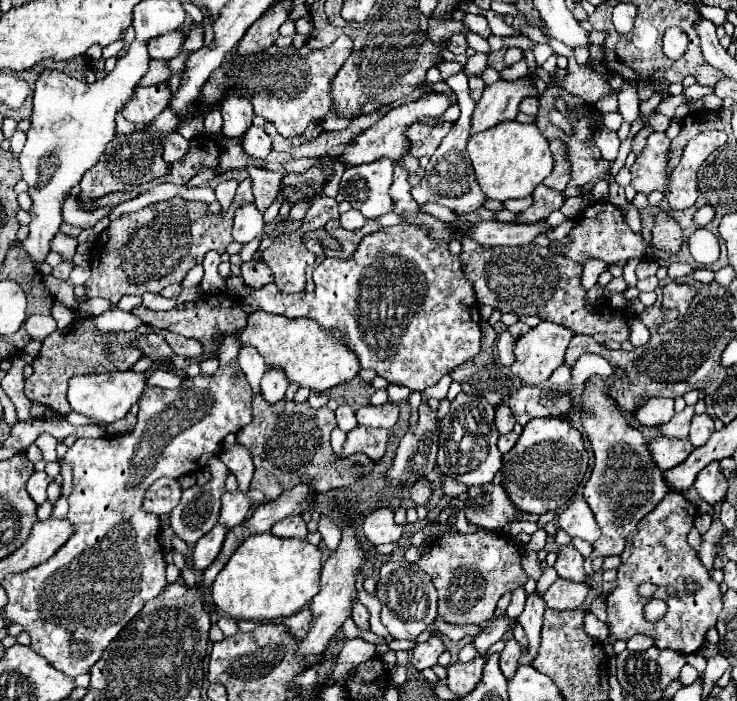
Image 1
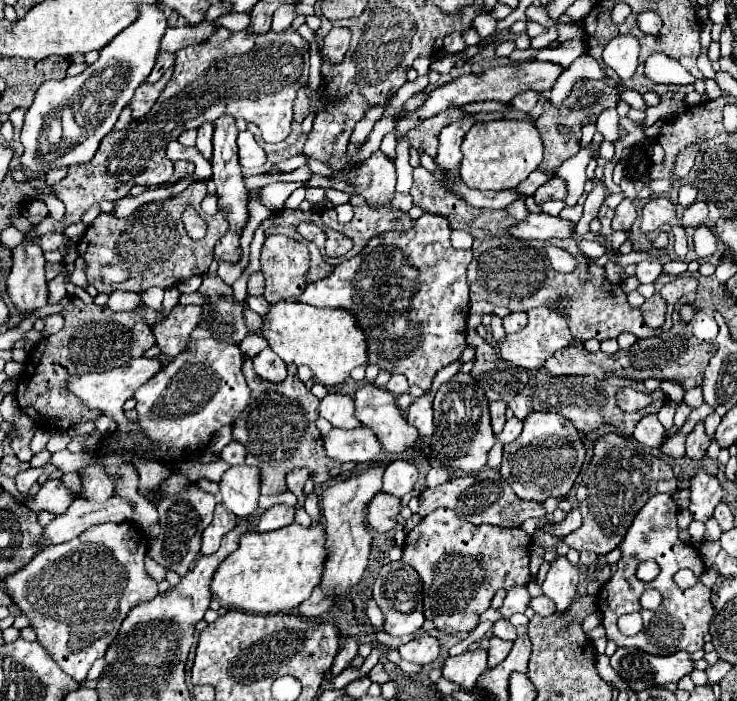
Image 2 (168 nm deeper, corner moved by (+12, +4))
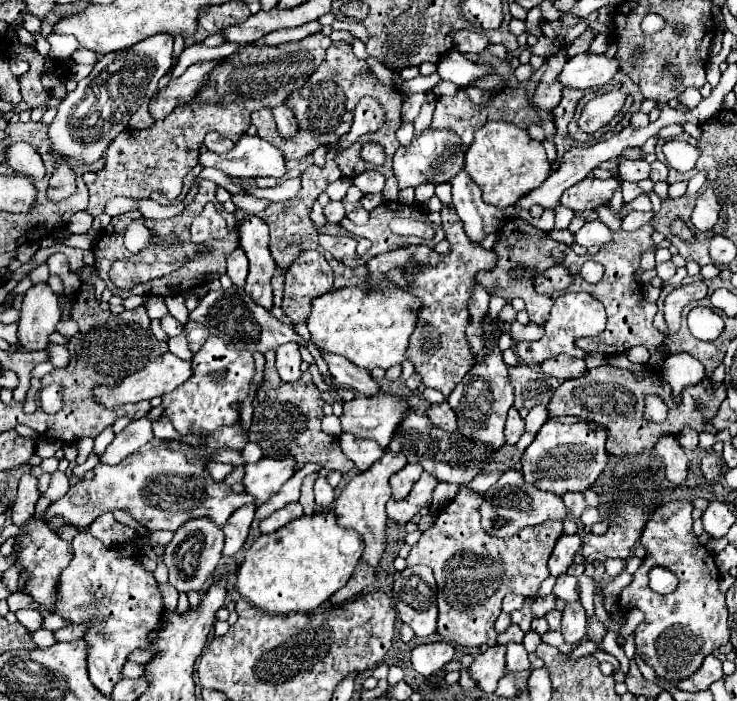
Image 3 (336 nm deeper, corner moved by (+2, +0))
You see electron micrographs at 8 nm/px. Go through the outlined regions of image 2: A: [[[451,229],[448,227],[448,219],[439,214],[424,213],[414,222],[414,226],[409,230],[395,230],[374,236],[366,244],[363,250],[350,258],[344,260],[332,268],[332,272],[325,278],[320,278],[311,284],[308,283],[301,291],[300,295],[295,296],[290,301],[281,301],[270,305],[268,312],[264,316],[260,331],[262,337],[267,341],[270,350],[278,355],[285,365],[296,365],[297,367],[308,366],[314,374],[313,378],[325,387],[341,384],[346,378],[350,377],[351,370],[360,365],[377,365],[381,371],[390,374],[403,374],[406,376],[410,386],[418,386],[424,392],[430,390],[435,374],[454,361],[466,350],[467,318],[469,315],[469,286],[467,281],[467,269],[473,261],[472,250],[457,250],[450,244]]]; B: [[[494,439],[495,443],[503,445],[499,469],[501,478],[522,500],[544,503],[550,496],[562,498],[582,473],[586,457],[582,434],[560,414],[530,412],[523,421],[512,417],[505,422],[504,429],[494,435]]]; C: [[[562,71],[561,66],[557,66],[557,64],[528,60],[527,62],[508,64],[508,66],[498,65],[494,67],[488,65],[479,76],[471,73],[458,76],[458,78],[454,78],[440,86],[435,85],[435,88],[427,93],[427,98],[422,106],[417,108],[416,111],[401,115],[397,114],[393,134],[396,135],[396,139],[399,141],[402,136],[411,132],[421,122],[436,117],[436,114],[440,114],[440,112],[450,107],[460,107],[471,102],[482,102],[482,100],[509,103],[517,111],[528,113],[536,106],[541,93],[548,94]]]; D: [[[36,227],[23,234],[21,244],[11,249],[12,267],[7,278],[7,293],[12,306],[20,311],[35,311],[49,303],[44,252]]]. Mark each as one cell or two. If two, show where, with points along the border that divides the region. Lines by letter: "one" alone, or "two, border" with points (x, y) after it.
A: two, border (293, 299), (317, 307), (347, 310), (363, 334), (367, 364)
B: two, border (523, 421), (521, 431), (515, 439), (503, 445)
C: two, border (541, 92), (535, 90), (520, 91), (509, 103)
D: one

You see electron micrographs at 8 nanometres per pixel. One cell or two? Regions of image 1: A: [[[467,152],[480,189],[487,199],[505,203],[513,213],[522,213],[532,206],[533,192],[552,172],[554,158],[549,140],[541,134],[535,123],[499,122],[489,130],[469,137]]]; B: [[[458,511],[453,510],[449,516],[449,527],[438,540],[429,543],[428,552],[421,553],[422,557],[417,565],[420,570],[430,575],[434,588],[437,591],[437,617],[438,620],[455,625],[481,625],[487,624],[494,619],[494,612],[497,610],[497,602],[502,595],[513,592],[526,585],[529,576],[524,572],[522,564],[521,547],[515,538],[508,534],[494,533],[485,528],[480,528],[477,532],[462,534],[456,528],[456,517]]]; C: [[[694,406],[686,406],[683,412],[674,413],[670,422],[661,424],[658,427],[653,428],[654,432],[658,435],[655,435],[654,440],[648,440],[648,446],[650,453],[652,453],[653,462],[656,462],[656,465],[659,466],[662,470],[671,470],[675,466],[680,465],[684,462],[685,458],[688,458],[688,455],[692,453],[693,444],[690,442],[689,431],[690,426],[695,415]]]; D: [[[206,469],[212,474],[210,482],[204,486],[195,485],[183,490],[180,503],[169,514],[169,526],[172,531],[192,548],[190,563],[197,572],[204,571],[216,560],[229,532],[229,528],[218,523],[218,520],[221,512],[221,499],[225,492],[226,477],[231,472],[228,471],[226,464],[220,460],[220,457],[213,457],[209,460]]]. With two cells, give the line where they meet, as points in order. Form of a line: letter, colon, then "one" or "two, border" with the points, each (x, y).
A: two, border (531, 195), (507, 199), (504, 202)
B: one
C: two, border (657, 435), (673, 437), (688, 437)
D: two, border (217, 523), (204, 535), (191, 547)

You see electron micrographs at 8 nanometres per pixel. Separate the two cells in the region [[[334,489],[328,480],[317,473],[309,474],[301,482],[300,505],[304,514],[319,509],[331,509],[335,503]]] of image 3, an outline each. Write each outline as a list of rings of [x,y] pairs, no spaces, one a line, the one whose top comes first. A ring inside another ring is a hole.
[[[317,473],[309,474],[301,482],[301,493],[300,493],[300,505],[303,507],[304,514],[312,514],[317,510],[315,503],[315,495],[313,492],[313,486],[316,483],[316,479],[319,477]]]
[[[322,476],[316,479],[316,483],[313,486],[313,492],[315,495],[315,503],[319,509],[331,509],[335,503],[334,489],[328,482],[328,480]]]

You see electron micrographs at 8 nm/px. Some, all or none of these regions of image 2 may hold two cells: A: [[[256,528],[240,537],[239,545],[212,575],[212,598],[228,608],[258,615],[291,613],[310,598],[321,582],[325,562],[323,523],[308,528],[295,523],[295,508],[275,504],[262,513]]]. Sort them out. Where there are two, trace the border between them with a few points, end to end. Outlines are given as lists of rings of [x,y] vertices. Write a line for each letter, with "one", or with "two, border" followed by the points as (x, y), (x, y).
A: two, border (294, 523), (292, 522), (289, 525), (271, 531), (253, 529)

